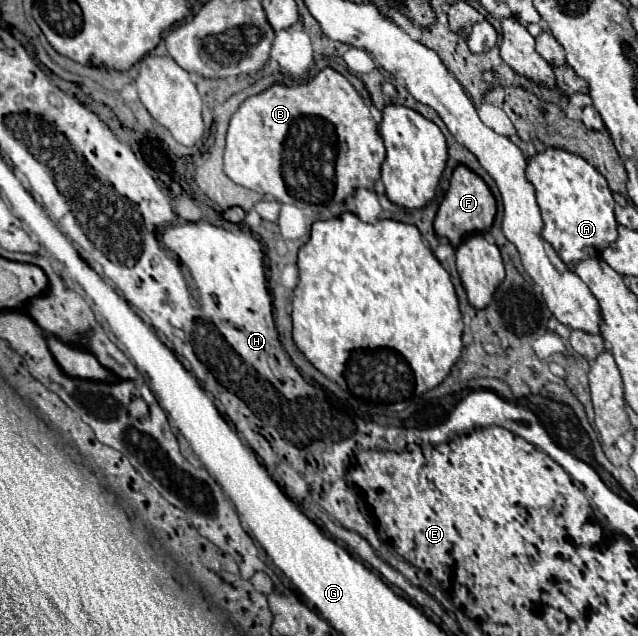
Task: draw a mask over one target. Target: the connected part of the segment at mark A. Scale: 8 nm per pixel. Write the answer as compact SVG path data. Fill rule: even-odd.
M548 147L528 159L526 177L536 189L536 201L544 221L542 235L570 269L586 257L600 257L616 241L618 223L614 219L612 191L588 161L570 151Z

